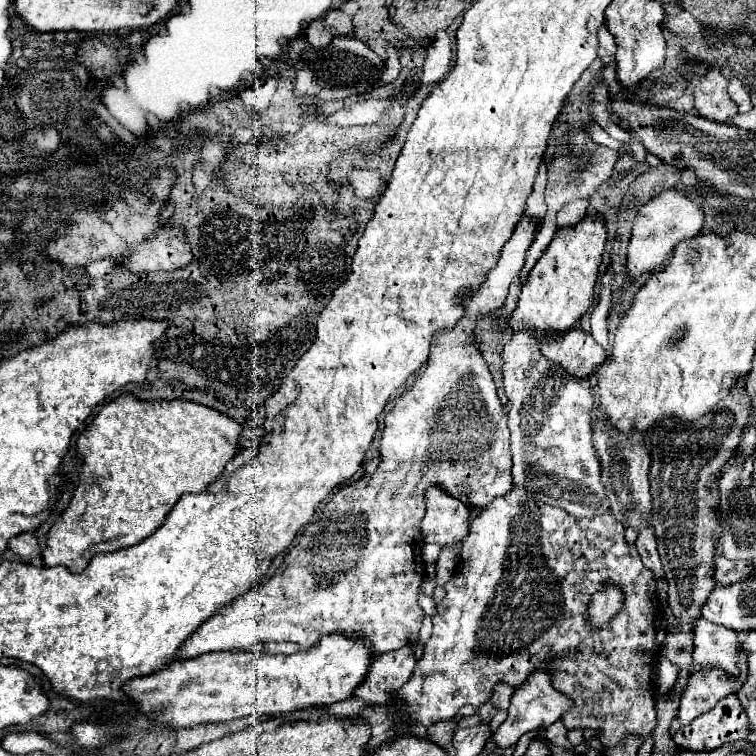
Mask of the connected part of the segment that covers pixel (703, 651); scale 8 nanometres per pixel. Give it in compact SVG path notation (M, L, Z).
M703 618L697 620L695 626L695 650L693 660L701 666L719 666L725 672L733 672L735 676L741 676L739 658L745 656L745 652L739 646L739 634L717 626L711 622L705 622Z

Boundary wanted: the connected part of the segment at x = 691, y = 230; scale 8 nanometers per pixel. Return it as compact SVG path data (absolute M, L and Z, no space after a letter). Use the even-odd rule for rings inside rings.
M675 190L663 192L653 198L649 204L641 206L633 224L629 248L627 248L627 282L643 276L645 272L655 272L671 256L671 250L677 242L693 238L699 234L703 224L703 206L697 198L679 194Z

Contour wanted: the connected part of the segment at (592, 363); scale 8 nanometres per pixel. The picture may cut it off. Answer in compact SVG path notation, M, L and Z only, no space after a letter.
M581 328L569 330L555 344L543 344L541 352L549 362L557 362L571 378L587 378L607 360L607 352Z

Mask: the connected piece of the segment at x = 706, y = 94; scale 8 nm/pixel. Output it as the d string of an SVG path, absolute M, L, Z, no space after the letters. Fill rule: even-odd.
M699 68L697 72L705 72L705 80L701 80L701 84L695 88L697 114L715 122L727 122L733 118L737 114L737 104L727 94L727 78L723 78L717 68L711 72Z

